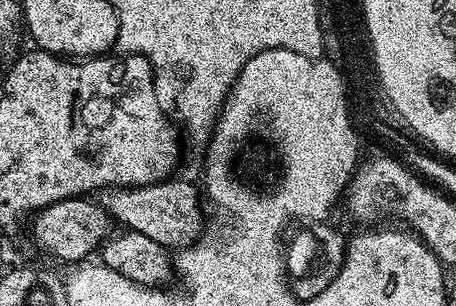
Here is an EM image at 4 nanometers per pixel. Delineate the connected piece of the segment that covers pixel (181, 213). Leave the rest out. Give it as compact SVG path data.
M170 178L157 184L133 185L131 188L102 189L98 193L97 202L116 223L118 221L123 224L121 226L124 229L143 234L144 237L149 238L166 250L192 248L200 241L205 229L205 222L203 222L203 214L201 212L201 200L203 204L203 198L198 185L196 187L187 180L177 179Z

